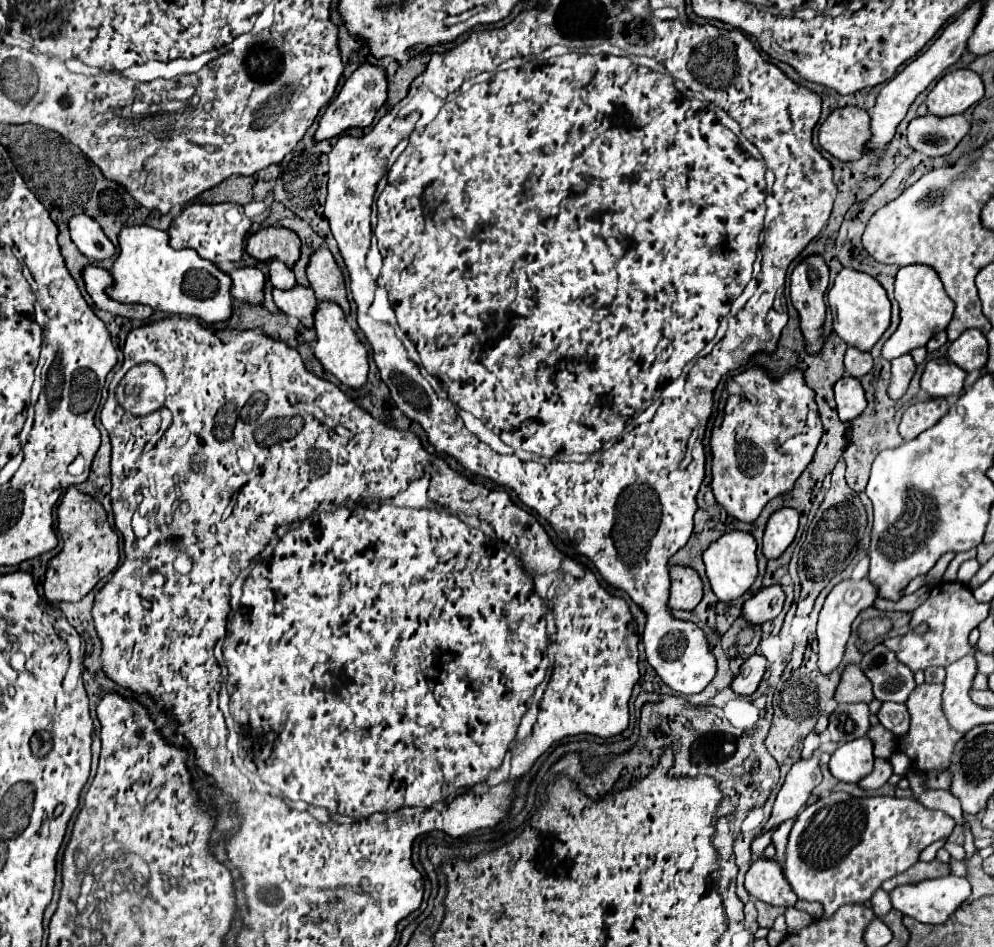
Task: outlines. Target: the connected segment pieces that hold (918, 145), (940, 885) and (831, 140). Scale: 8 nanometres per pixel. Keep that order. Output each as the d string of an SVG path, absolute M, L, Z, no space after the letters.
M927 114L911 120L907 128L909 130L907 140L917 152L923 152L925 156L935 158L935 156L949 154L961 142L961 138L969 132L969 128L971 128L971 122L965 116L935 118Z
M949 874L943 878L923 880L909 886L897 886L891 892L891 902L893 908L899 910L903 916L911 916L913 920L919 920L923 924L943 924L969 896L971 896L971 884L965 878Z
M855 106L833 110L819 128L821 148L843 162L859 160L869 136L869 114Z

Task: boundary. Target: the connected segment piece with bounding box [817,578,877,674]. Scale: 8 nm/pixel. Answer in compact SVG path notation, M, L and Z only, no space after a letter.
M861 578L861 580L843 580L839 582L831 594L827 596L821 612L819 612L819 624L817 624L817 640L819 640L819 670L823 674L829 674L831 670L835 670L843 658L845 652L845 644L851 636L851 624L857 618L857 614L869 606L873 606L873 602L877 600L877 588L869 582L869 578Z

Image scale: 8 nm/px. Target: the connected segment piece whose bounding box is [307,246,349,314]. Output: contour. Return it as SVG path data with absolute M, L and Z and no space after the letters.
M321 246L311 254L307 264L307 278L317 296L317 300L337 302L345 314L349 314L349 300L345 292L345 282L341 268L337 266L333 254Z

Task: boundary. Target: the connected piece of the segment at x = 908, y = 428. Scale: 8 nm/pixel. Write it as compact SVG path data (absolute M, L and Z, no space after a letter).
M929 398L925 402L917 402L909 406L903 412L903 418L899 424L899 432L903 440L913 440L927 428L935 426L947 414L947 410L949 410L949 404L945 398Z

